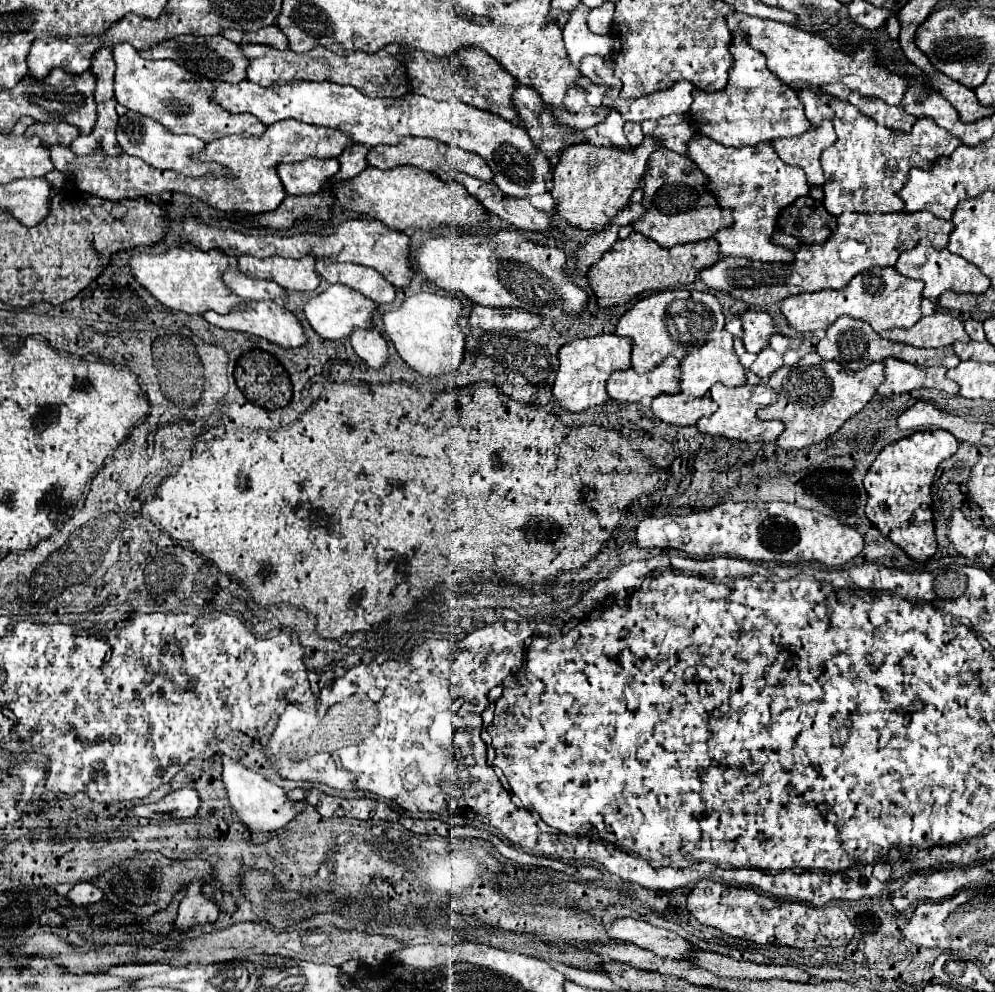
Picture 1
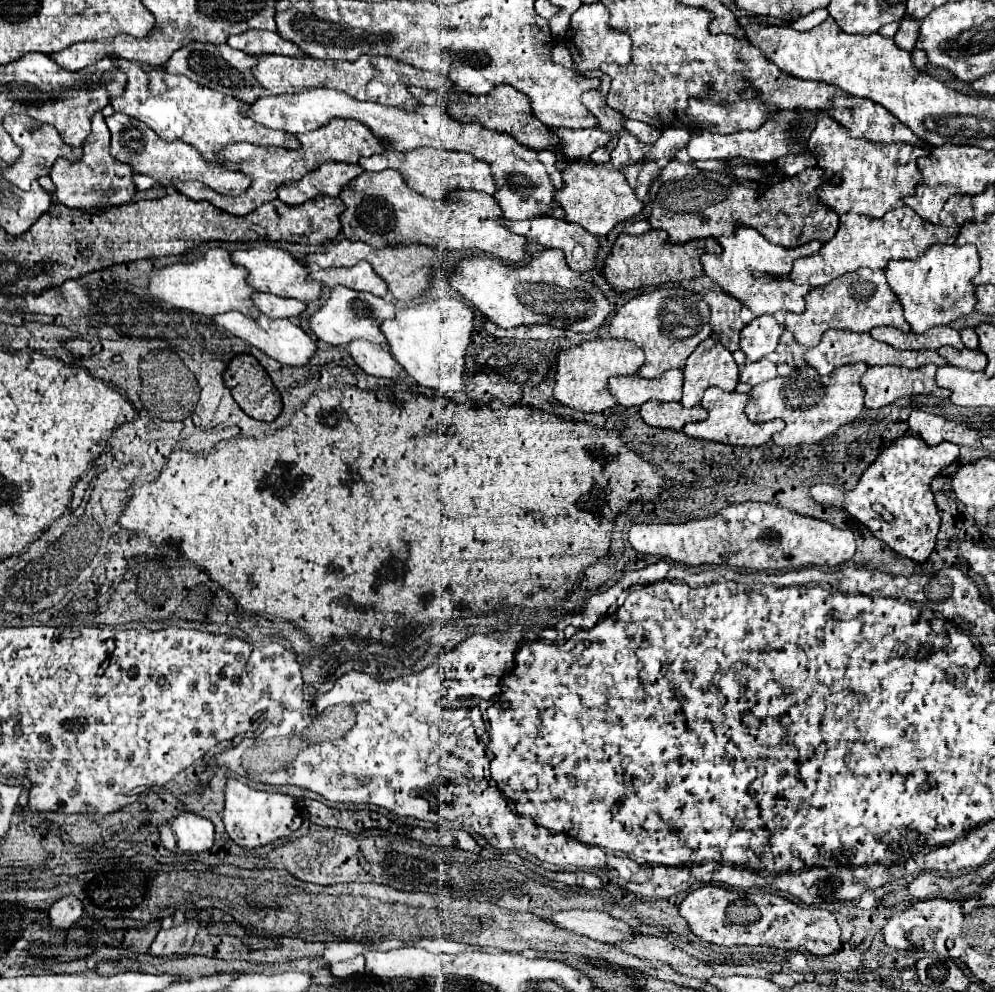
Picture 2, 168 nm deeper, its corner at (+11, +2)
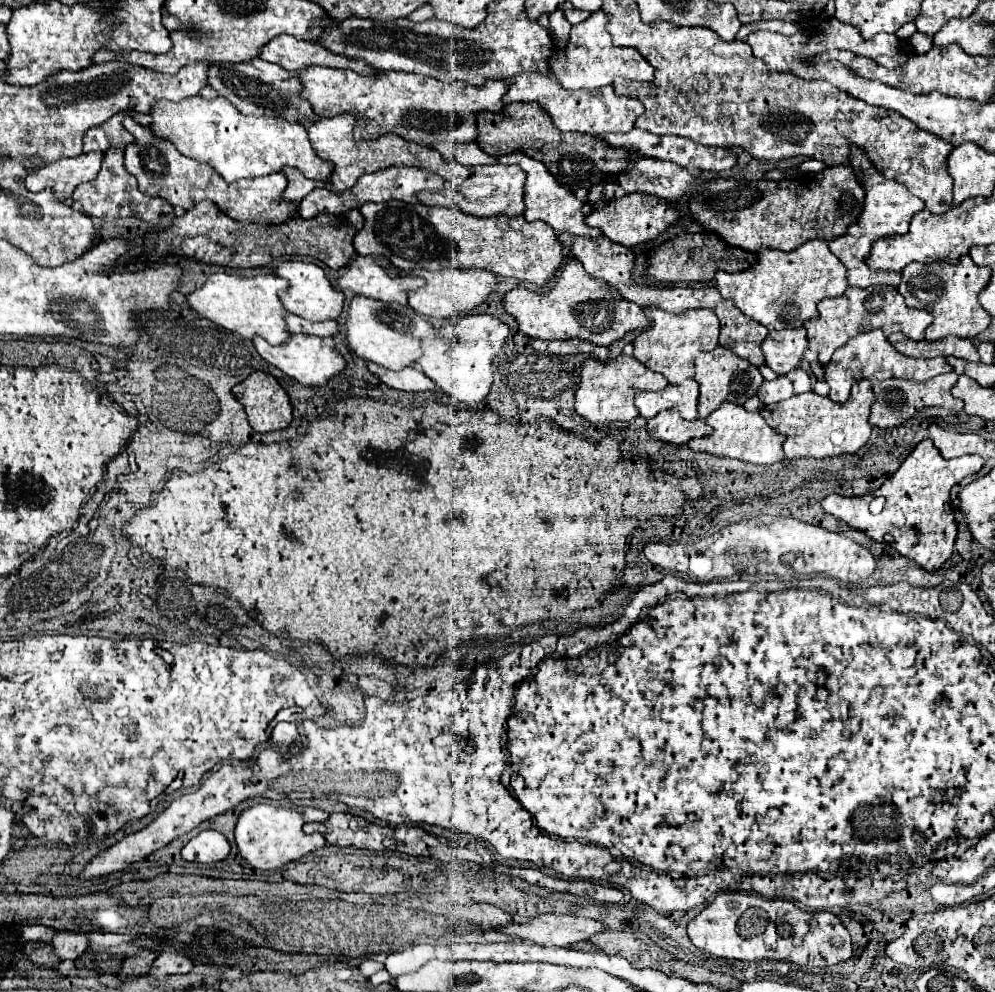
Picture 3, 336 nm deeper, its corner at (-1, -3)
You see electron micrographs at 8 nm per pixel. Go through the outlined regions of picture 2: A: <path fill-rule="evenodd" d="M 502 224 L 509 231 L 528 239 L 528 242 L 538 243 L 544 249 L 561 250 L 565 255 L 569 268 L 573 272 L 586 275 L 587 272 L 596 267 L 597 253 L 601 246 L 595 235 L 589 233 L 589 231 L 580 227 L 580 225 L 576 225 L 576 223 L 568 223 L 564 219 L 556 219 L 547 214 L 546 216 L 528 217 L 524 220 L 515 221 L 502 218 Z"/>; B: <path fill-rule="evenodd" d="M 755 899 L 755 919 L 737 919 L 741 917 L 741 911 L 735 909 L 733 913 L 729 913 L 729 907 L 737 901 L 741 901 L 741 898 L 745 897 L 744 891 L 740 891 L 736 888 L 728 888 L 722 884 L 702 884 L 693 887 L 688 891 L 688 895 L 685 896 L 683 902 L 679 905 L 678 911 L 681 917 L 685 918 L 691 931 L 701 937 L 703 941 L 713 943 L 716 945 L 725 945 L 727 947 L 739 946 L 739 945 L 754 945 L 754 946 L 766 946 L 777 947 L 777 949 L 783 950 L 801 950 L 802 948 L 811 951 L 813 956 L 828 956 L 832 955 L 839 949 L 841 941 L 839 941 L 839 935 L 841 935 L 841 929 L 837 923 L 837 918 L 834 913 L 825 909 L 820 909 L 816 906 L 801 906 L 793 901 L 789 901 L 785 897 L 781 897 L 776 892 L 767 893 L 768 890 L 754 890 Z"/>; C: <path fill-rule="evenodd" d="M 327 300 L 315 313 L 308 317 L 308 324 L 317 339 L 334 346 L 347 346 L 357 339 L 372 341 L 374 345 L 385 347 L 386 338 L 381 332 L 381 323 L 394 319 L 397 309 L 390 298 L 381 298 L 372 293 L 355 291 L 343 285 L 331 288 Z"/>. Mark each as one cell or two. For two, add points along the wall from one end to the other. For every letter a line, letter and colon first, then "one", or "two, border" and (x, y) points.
A: one
B: one
C: one

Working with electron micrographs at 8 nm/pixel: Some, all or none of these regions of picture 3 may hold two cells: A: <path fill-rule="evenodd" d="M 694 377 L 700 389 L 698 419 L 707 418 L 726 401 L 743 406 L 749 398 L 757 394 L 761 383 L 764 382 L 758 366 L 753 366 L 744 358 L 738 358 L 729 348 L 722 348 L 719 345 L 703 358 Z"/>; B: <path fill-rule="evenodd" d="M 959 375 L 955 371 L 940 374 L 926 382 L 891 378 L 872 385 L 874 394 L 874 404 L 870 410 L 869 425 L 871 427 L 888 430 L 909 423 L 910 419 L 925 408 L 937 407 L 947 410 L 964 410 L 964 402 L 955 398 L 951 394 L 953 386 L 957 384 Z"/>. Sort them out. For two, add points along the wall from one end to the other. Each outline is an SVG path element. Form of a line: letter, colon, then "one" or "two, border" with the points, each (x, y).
A: one
B: one

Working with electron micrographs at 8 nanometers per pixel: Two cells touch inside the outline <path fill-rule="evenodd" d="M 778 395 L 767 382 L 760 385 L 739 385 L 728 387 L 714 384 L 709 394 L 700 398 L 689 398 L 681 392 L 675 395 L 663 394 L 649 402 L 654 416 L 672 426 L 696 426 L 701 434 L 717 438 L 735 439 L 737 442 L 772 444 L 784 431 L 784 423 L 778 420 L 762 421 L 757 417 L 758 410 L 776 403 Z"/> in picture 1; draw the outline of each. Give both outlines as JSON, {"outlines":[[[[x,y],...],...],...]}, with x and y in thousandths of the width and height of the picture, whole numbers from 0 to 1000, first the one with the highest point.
{"outlines":[[[[771,385],[764,388],[743,388],[743,390],[732,390],[725,386],[718,387],[713,395],[714,401],[721,407],[721,414],[713,420],[708,420],[699,425],[698,429],[703,436],[721,442],[739,443],[741,446],[776,448],[779,447],[788,434],[788,426],[782,423],[766,424],[761,420],[762,413],[776,409],[780,406],[782,398]]],[[[684,395],[666,397],[652,405],[657,419],[675,429],[698,429],[705,421],[721,414],[721,407],[713,397],[704,401],[692,401]]]]}

